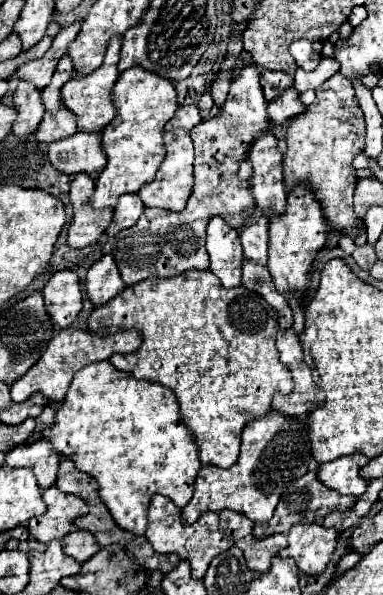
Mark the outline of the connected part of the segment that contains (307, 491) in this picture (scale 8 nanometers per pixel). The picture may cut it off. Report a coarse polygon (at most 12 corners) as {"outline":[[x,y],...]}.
{"outline":[[305,473],[279,501],[273,519],[257,523],[257,539],[285,533],[297,523],[319,523],[331,511],[347,511],[343,497]]}

